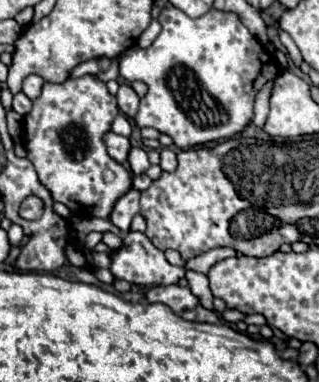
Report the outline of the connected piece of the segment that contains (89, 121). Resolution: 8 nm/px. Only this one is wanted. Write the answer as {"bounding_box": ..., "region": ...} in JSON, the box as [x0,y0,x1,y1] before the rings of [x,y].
{"bounding_box":[23,74,131,218],"region":[[[87,74],[69,78],[63,84],[47,82],[43,94],[33,100],[31,112],[23,118],[25,150],[39,182],[51,192],[55,202],[65,204],[81,218],[109,218],[115,202],[131,190],[129,170],[107,154],[103,142],[117,114],[115,96],[107,92],[97,76]]]}

